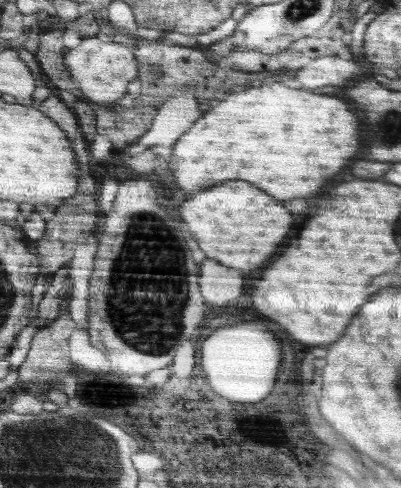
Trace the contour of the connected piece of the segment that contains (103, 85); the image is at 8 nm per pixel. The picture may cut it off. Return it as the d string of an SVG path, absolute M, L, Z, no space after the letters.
M99 35L86 37L75 49L68 49L66 63L85 95L100 105L117 107L128 95L130 84L141 75L141 63L130 47Z

